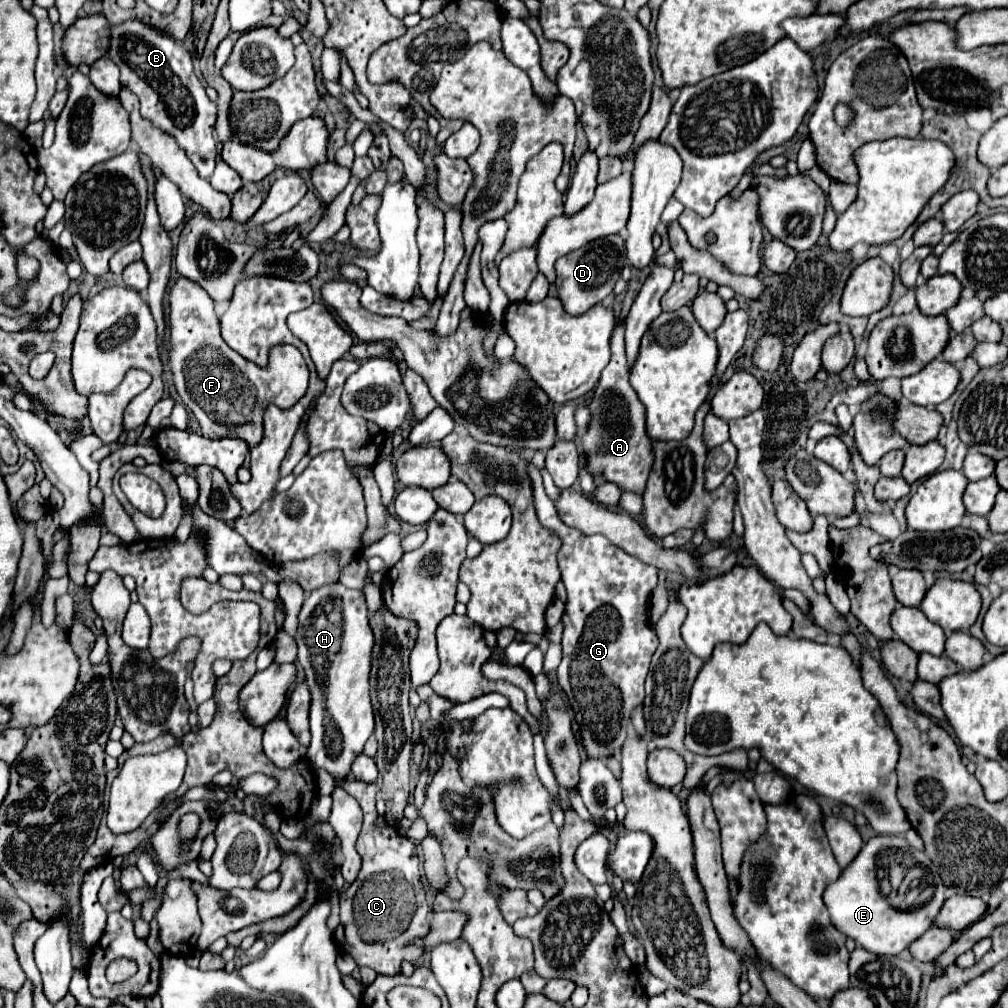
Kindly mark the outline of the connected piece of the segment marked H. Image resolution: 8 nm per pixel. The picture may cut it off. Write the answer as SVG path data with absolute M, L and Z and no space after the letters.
M342 582L324 584L306 594L302 610L298 614L298 636L294 638L298 646L298 662L306 670L306 682L310 688L310 732L312 742L308 746L306 758L324 770L328 770L334 780L350 774L352 760L362 752L366 740L374 732L374 714L370 704L370 654L374 650L374 634L368 620L366 598L360 590L350 590Z

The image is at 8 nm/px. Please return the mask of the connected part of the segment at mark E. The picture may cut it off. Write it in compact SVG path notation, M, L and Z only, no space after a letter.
M874 836L870 838L862 850L858 852L856 860L852 860L846 870L840 872L840 878L830 882L824 892L824 904L830 912L832 924L842 930L846 936L854 938L858 946L866 948L868 952L874 952L878 956L896 956L904 948L910 946L916 938L920 938L930 926L932 918L938 914L942 902L944 902L944 892L936 890L932 900L926 902L920 908L894 908L886 902L886 898L880 894L878 888L878 878L876 878L876 854L884 848L900 848L908 846L902 836Z

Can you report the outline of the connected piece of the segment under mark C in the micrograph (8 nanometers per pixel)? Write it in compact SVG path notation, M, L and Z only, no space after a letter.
M346 778L342 780L342 788L358 800L364 812L364 822L356 840L362 870L356 882L340 894L340 928L344 932L344 944L340 950L350 954L358 966L370 966L378 974L398 974L402 960L414 962L424 954L424 950L404 944L412 938L426 936L430 930L418 850L410 838L402 838L398 828L388 826L386 818L378 814L378 780L374 784L362 784L362 780Z

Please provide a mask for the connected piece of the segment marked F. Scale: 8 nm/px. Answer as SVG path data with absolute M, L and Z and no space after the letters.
M180 278L170 286L170 368L176 390L202 426L204 438L242 438L250 446L262 438L262 414L268 404L292 406L308 388L308 366L294 346L274 346L270 368L258 368L228 348L220 336L214 302L198 284Z

